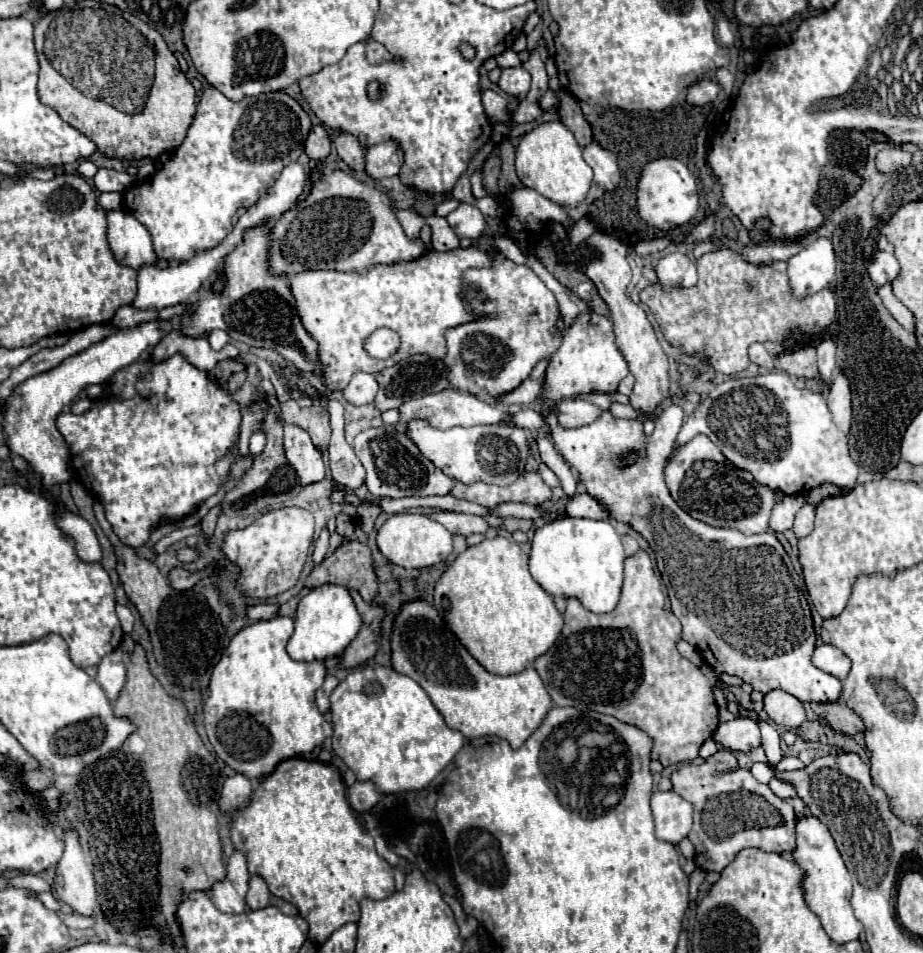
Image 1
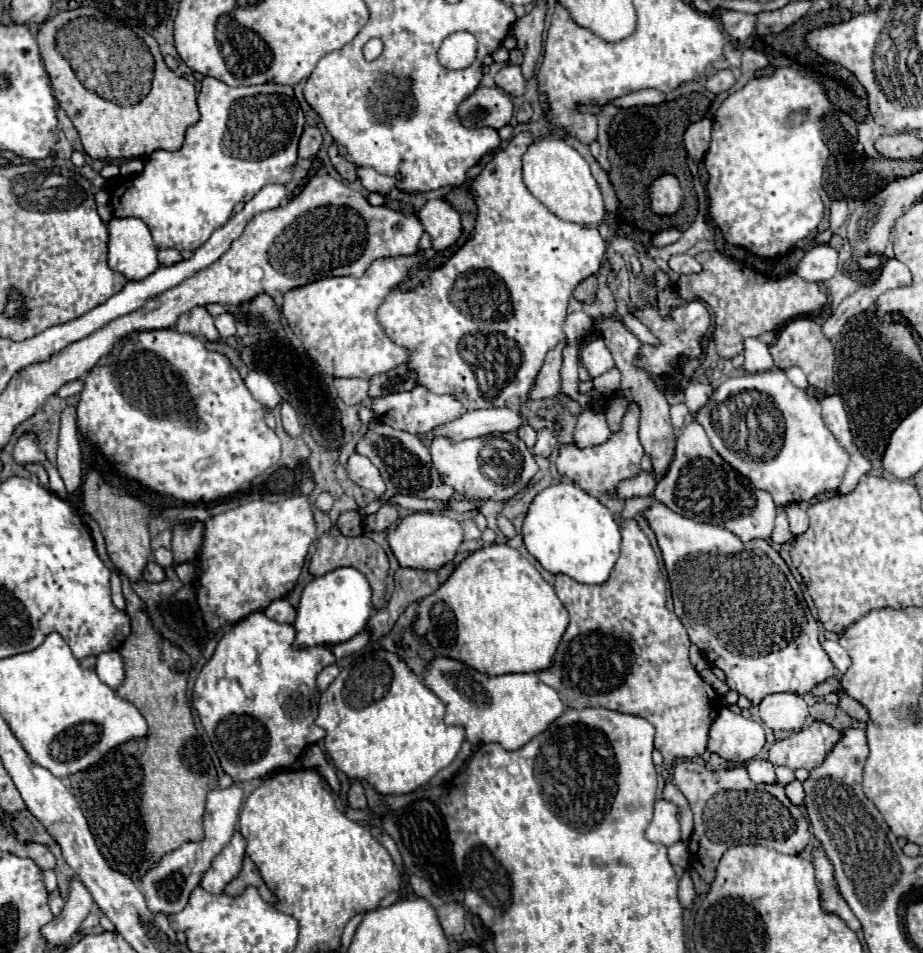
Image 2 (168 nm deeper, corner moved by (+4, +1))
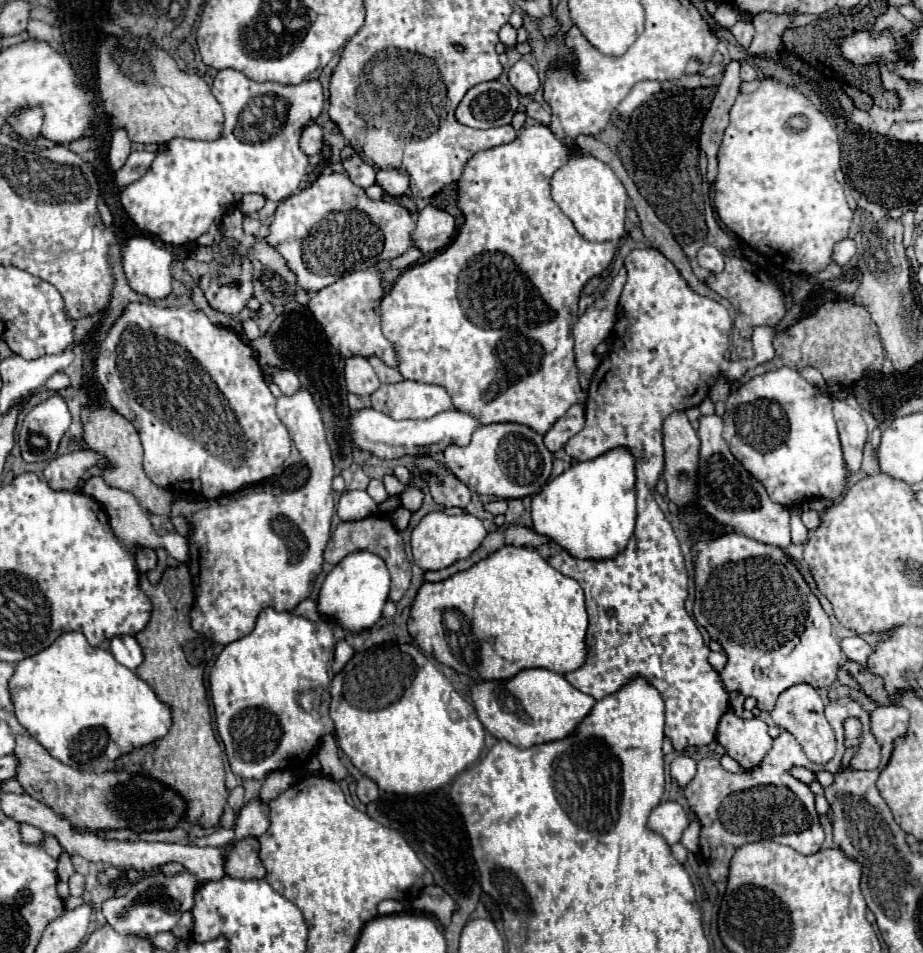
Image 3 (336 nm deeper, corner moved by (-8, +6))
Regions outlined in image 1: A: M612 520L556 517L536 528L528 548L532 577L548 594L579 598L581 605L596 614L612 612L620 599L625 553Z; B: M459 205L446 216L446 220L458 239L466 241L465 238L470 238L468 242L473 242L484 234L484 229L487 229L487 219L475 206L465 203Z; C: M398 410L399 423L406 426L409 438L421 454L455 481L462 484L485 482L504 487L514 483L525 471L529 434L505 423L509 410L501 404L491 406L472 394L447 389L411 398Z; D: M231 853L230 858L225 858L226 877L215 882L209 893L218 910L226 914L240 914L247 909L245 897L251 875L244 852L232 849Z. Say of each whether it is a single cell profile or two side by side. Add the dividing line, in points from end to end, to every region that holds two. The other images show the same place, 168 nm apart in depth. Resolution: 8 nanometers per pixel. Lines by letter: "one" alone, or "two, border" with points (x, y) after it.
A: one
B: one
C: two, border (504, 423), (456, 425), (438, 429), (423, 419), (416, 418), (405, 425)
D: one

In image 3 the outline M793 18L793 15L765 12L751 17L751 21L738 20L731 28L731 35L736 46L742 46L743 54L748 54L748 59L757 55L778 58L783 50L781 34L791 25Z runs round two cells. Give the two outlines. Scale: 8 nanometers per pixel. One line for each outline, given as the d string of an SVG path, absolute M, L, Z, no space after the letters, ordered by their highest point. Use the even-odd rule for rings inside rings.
M769 12L751 17L755 35L749 48L743 51L743 54L748 54L746 58L752 59L757 55L778 58L779 53L783 50L781 34L791 25L793 18L793 15Z
M740 19L731 28L731 35L735 39L736 46L740 44L741 50L744 51L749 48L755 35L755 29L751 21Z

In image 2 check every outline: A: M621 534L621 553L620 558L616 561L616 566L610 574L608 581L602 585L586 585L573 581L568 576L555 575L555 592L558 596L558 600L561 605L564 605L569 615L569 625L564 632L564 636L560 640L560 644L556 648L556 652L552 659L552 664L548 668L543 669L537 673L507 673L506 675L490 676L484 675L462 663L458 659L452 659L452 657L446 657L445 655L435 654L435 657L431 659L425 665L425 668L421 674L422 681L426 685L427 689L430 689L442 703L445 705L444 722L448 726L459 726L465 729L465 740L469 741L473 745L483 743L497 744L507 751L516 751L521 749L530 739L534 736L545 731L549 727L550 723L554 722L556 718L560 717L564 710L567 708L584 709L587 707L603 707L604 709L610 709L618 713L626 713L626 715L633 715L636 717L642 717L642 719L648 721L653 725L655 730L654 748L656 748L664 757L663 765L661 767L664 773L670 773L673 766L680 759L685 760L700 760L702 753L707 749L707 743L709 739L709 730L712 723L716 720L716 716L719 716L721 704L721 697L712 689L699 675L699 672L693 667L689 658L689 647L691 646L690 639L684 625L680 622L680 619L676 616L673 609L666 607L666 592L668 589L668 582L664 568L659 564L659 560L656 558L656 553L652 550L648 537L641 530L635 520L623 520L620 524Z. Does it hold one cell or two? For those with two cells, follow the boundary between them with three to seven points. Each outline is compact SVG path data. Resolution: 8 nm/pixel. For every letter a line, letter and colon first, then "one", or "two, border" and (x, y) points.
A: two, border (537, 673), (537, 676), (557, 694), (559, 700), (566, 708)

